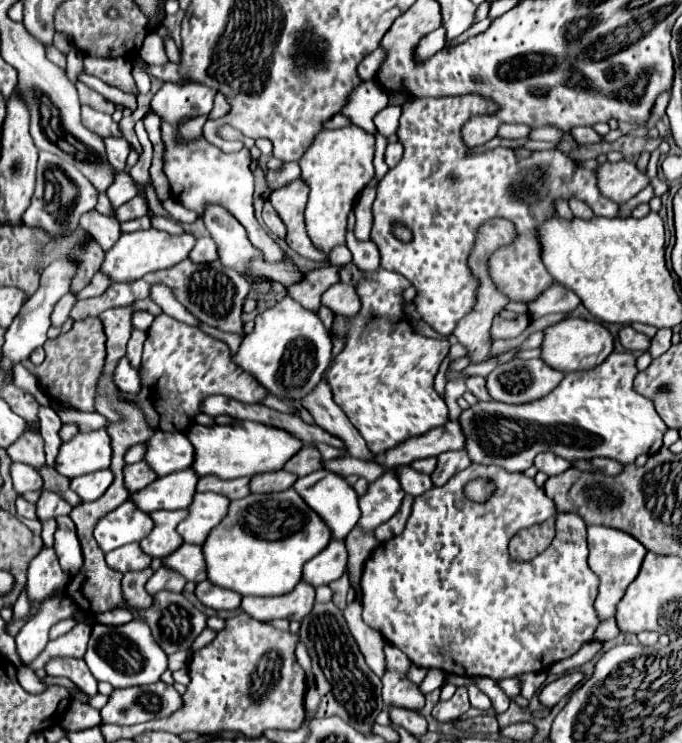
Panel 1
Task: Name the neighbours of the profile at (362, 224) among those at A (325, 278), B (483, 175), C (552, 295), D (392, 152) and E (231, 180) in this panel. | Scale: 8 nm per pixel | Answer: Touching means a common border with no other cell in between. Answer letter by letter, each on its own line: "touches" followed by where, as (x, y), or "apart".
A: apart
B: touches (372, 213)
C: apart
D: apart
E: apart

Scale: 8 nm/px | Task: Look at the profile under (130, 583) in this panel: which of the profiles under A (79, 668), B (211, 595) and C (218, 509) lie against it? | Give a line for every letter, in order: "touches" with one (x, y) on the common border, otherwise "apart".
A: apart
B: apart
C: apart

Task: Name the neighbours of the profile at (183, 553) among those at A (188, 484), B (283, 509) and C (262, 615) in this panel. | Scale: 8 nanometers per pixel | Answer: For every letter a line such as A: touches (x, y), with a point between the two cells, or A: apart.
A: apart
B: touches (205, 561)
C: apart

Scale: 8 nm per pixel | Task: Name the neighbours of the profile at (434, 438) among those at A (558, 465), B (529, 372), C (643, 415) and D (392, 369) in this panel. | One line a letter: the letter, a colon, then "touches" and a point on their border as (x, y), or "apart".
A: apart
B: apart
C: touches (463, 432)
D: touches (413, 437)

